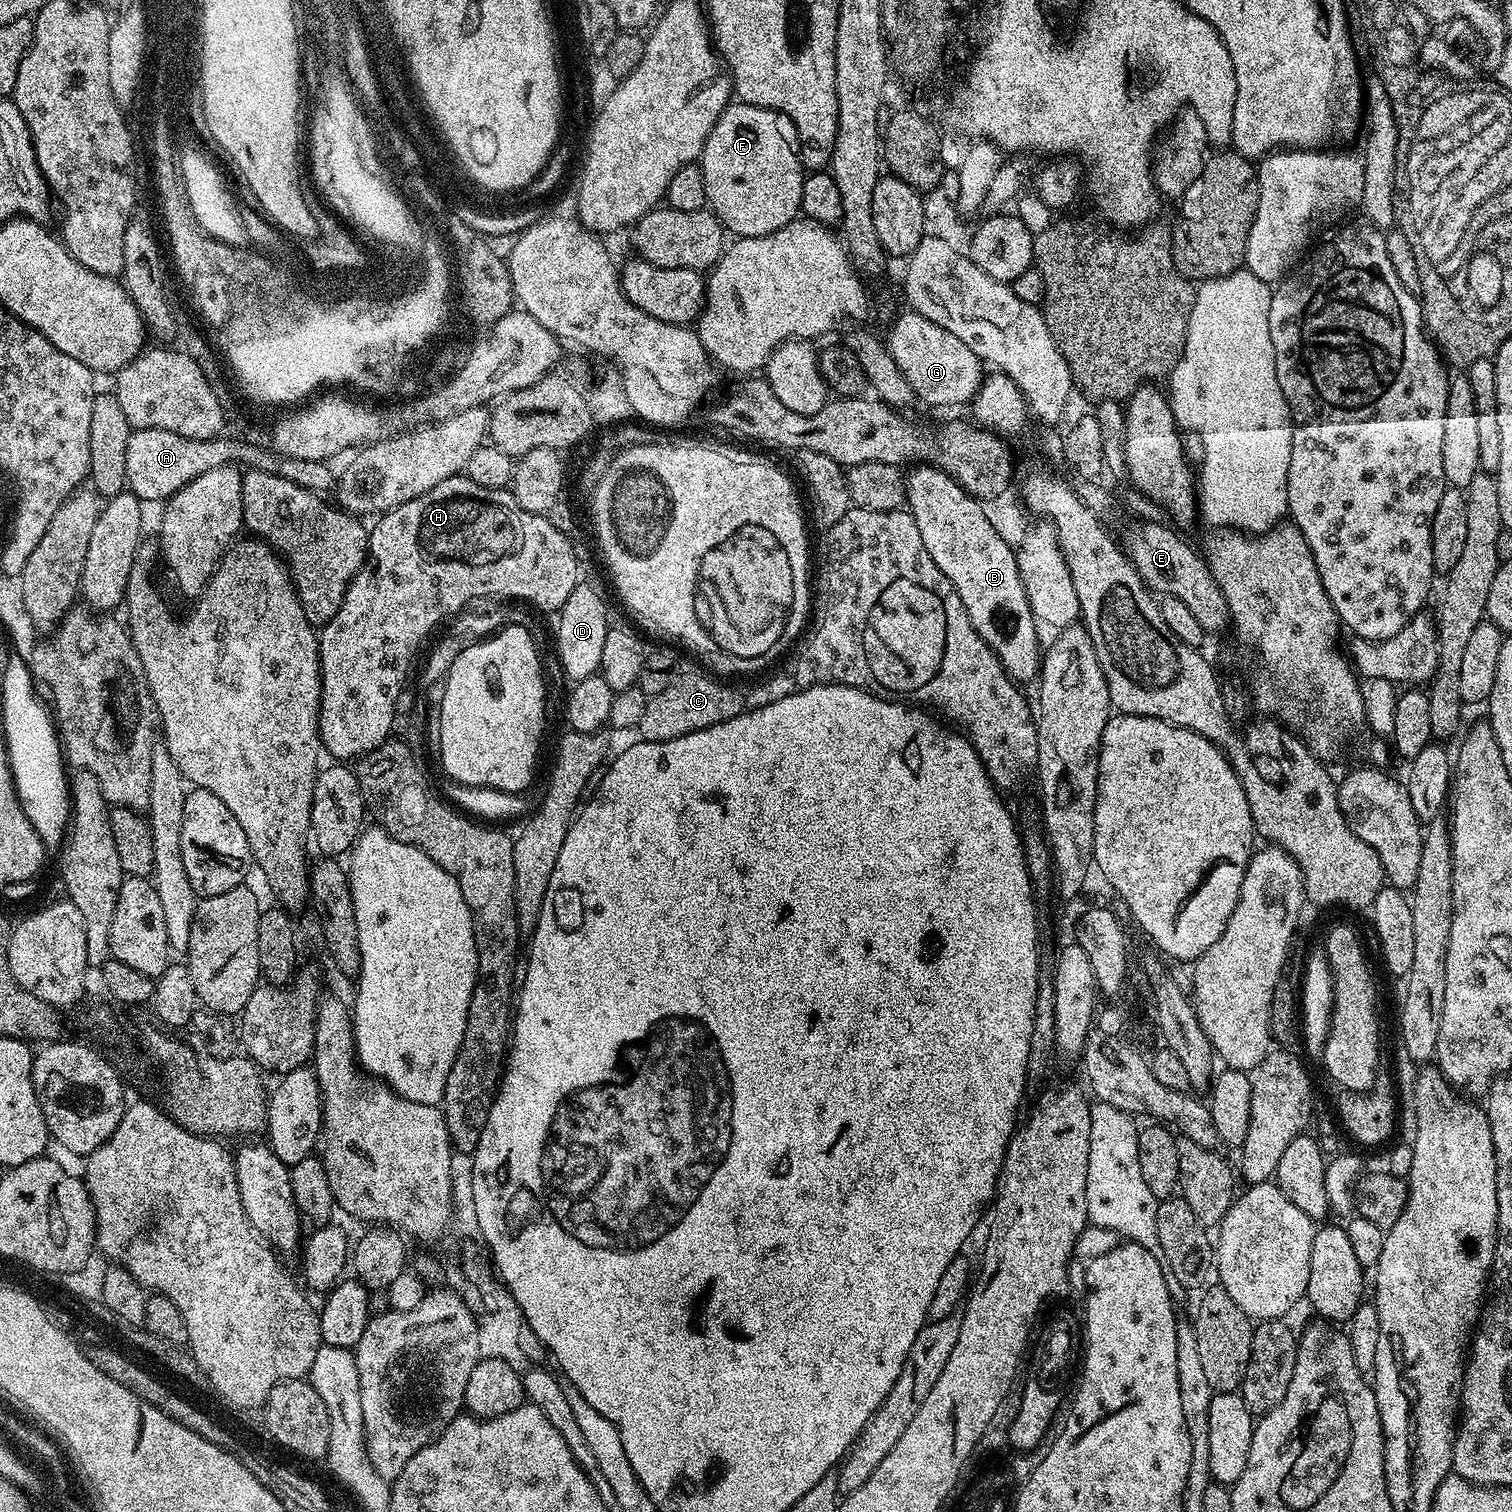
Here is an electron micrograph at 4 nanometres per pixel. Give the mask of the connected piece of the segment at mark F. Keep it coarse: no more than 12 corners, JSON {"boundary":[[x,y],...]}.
{"boundary":[[729,103],[698,163],[733,237],[801,215],[786,114]]}

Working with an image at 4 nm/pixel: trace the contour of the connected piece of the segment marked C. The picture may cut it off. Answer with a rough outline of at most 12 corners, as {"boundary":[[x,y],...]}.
{"boundary":[[681,671],[646,702],[639,739],[666,742],[745,711],[743,691]]}

